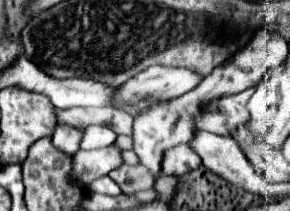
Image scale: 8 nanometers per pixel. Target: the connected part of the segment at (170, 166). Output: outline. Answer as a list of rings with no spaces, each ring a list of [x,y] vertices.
[[[180,143],[180,145],[164,151],[162,175],[178,175],[180,177],[196,167],[200,167],[200,157],[188,143]]]

